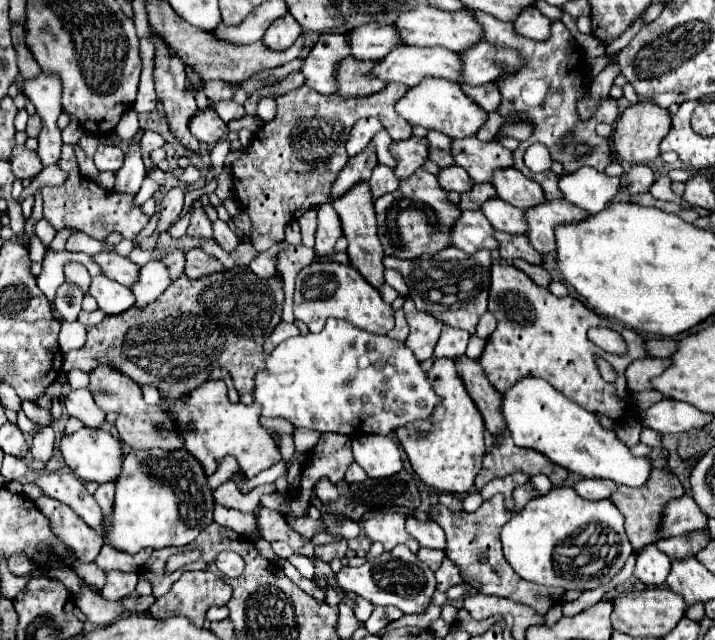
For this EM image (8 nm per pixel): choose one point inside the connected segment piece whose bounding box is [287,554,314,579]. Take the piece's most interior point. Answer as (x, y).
(304, 564)

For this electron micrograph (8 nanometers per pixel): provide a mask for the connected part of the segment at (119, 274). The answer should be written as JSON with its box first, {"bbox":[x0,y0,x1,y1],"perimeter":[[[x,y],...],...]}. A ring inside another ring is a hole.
{"bbox":[92,253,140,287],"perimeter":[[[98,253],[98,255],[92,257],[92,261],[102,267],[106,277],[118,281],[124,287],[132,287],[138,281],[140,265],[132,263],[126,257],[120,257],[120,255],[114,255],[114,253]]]}

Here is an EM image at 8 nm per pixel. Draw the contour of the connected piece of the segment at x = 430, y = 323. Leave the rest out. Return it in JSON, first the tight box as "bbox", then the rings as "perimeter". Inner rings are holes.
{"bbox":[404,297,444,361],"perimeter":[[[410,297],[404,303],[404,315],[410,325],[410,335],[406,339],[406,345],[414,351],[418,361],[430,359],[440,339],[444,323],[434,319],[432,315],[426,315],[424,311],[418,311],[414,307],[414,301],[410,301]]]}

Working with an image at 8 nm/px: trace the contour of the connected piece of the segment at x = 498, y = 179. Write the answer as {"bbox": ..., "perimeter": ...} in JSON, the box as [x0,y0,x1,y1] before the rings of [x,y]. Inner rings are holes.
{"bbox":[492,169,546,209],"perimeter":[[[502,169],[496,171],[492,185],[498,191],[498,197],[518,209],[532,209],[540,203],[546,203],[544,199],[544,191],[542,187],[532,181],[526,179],[518,169]]]}

